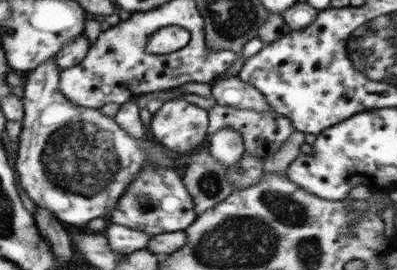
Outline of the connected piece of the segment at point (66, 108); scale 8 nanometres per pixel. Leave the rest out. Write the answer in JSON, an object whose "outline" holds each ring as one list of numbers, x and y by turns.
{"outline":[[54,57,50,58,48,61,44,62,42,65,37,68,31,69,28,73,24,74,26,79,25,84,20,89,21,100,24,105,24,117,21,121,21,132,19,135,19,149,16,157,16,171,18,172,18,181,20,181,20,185,26,191,26,195,32,199,37,207,45,207,48,211,52,211,52,215,54,217,58,217,58,219,62,219,62,221,66,221,66,223,70,223,72,225,84,225,88,224,92,219,96,219,97,217,102,217,106,220,107,215,112,211,114,206,117,206,117,201,121,198,120,195,125,193,126,187,129,188,129,185,137,178,137,175,140,175,143,172,143,169,150,164,151,166,183,166,184,155,180,157,178,151,171,151,165,144,159,143,155,140,155,144,153,145,152,151,144,151,142,149,141,139,135,139,135,137,130,137,128,133,126,133,125,128,122,128,120,124,117,123,117,120,104,116,100,109,90,109,89,107,80,107,76,103,72,103,68,96,64,94,60,90,60,76,61,76,61,67,57,64,57,61]]}

